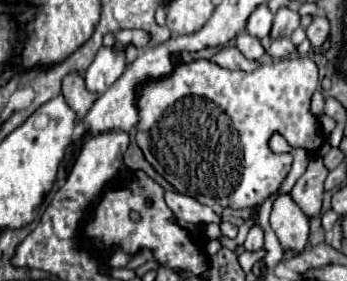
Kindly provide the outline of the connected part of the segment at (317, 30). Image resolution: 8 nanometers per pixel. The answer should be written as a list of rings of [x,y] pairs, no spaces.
[[[314,16],[312,24],[306,28],[306,32],[308,32],[308,40],[312,42],[312,46],[322,46],[322,42],[328,38],[328,32],[330,32],[328,18]]]

